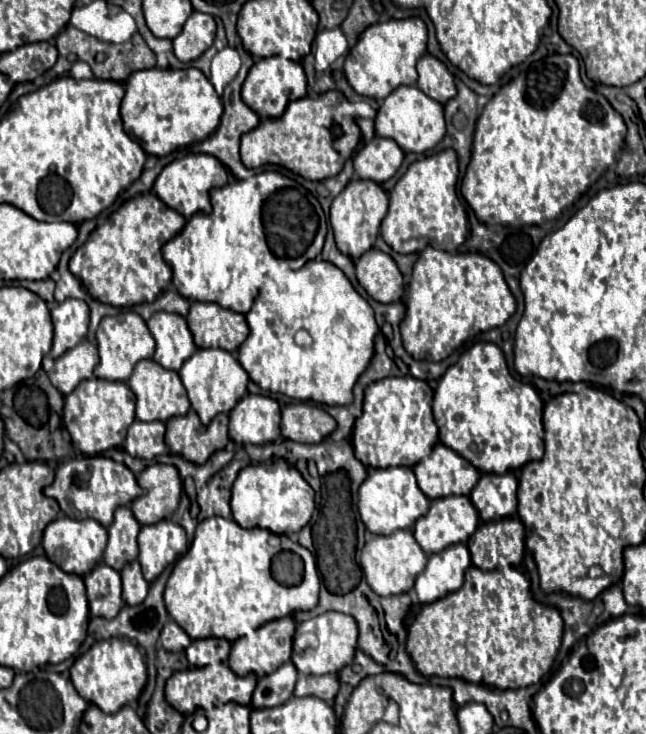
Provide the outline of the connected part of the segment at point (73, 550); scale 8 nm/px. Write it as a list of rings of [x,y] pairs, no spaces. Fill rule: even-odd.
[[[59,517],[51,521],[43,533],[43,547],[49,561],[59,565],[67,573],[77,573],[77,575],[89,573],[89,569],[93,569],[93,565],[101,561],[105,543],[107,543],[107,529],[95,519],[75,521],[71,517]]]

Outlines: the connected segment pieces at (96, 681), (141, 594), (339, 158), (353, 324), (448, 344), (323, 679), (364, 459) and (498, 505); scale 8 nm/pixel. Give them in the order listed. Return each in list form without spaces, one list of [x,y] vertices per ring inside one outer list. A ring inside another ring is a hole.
[[[111,637],[109,641],[93,643],[87,653],[75,659],[69,673],[77,693],[81,693],[85,701],[95,703],[105,713],[117,713],[117,709],[121,709],[123,705],[135,703],[147,683],[147,667],[143,655],[139,653],[137,645],[121,637]]]
[[[131,561],[121,569],[121,579],[123,579],[123,597],[127,605],[139,605],[147,597],[149,583],[145,581],[141,573],[139,561]]]
[[[327,91],[317,97],[291,101],[281,117],[261,119],[255,129],[241,137],[241,161],[249,169],[273,163],[305,179],[323,181],[343,169],[345,161],[359,145],[359,139],[361,129],[351,115],[351,103],[341,91]]]
[[[315,259],[307,261],[299,271],[267,275],[257,301],[245,317],[251,333],[239,347],[239,363],[261,389],[311,403],[353,403],[353,385],[373,357],[373,339],[379,329],[371,305],[353,289],[351,281],[343,275],[341,269],[329,261]],[[299,329],[305,329],[311,335],[313,343],[309,347],[299,347],[295,343],[295,333]]]
[[[425,247],[413,267],[409,293],[405,297],[405,319],[401,321],[403,347],[413,359],[441,361],[457,349],[469,335],[503,325],[515,313],[515,297],[509,291],[503,273],[495,261],[481,253],[447,253],[435,247]]]
[[[299,675],[297,685],[295,685],[295,695],[305,697],[305,695],[315,695],[321,697],[323,701],[329,701],[333,705],[333,697],[337,695],[339,681],[335,675]]]
[[[385,377],[365,391],[363,415],[355,421],[355,457],[367,467],[413,467],[427,457],[439,441],[439,431],[431,413],[433,389],[415,377]]]
[[[483,473],[471,501],[481,513],[483,521],[497,521],[497,517],[511,517],[517,513],[517,477],[513,473]]]

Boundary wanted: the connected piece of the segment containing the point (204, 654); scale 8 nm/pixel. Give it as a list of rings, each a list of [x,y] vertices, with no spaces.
[[[195,639],[191,641],[191,645],[185,649],[185,655],[189,659],[191,665],[195,667],[205,667],[213,661],[221,661],[225,663],[231,651],[231,643],[227,639]]]

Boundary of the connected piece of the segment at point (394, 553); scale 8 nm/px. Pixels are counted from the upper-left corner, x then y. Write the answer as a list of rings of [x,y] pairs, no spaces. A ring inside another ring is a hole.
[[[401,529],[391,535],[375,535],[371,541],[365,543],[361,551],[361,569],[367,577],[367,583],[377,595],[383,597],[407,593],[413,587],[415,577],[425,569],[425,565],[427,565],[427,555],[415,541],[411,529]]]

